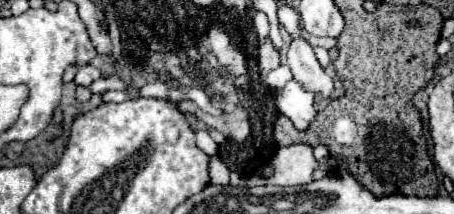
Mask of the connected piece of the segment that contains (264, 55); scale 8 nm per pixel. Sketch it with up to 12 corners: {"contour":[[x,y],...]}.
{"contour":[[270,37],[258,49],[262,75],[280,65],[280,51]]}

